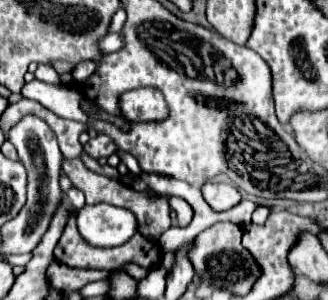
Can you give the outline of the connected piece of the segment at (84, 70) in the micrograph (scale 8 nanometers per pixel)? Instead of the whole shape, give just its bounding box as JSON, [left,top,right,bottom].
[72,61,97,81]

